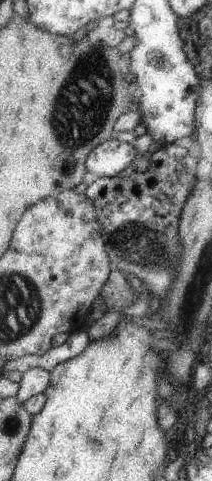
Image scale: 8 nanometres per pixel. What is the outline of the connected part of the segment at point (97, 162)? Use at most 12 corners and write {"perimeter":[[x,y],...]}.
{"perimeter":[[112,136],[84,160],[89,178],[116,177],[137,155]]}

